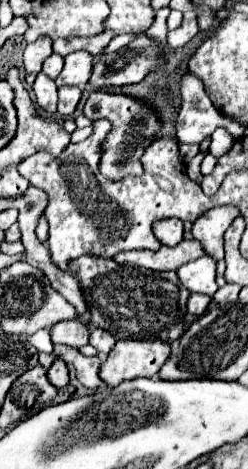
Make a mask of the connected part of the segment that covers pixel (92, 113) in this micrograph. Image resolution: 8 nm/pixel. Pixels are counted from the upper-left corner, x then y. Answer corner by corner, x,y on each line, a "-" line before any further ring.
102,91
90,93
86,105
84,105
84,115
90,121
96,119
108,119
112,123
112,131
104,143
104,153
102,153
102,163
100,171
106,173
108,179
120,179
126,175
140,175
140,153
148,147
148,141
156,137
156,133
162,129
162,123
158,121
158,115
152,111
152,107
126,97
126,95
110,95

